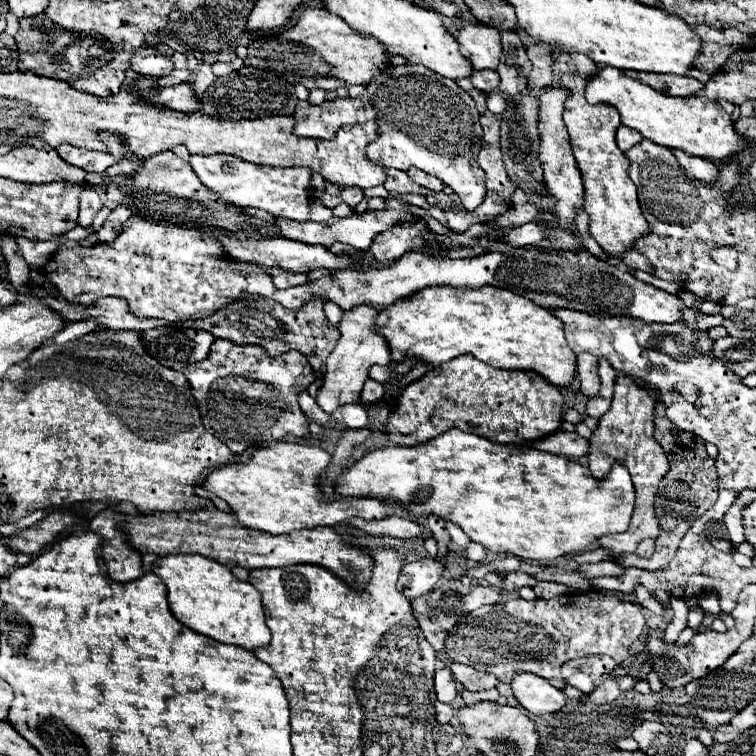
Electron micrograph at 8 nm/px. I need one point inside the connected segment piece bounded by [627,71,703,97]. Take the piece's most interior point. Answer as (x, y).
(677, 85)

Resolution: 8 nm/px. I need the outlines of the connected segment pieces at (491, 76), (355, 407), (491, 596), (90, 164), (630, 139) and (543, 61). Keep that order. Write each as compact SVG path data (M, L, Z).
M483 69L483 71L475 71L471 73L471 83L473 87L477 87L479 91L485 91L485 93L491 93L491 91L497 91L499 87L499 75L491 69Z
M359 403L343 405L343 409L339 409L339 417L341 417L343 425L349 429L361 429L361 427L365 427L365 423L369 419L363 405L359 405Z
M485 585L485 587L475 587L469 595L463 595L461 601L465 603L463 613L471 613L471 611L483 607L483 605L493 605L493 603L501 601L501 593L491 589L489 585Z
M103 137L103 143L111 149L111 155L101 153L101 151L79 149L79 147L73 147L73 145L61 145L57 149L57 153L65 163L81 167L87 173L103 173L109 165L117 163L123 157L123 147L119 145L119 141L115 137Z
M621 125L619 129L617 129L617 147L621 149L621 151L627 151L627 149L631 149L633 145L637 145L637 143L641 143L643 141L643 135L639 135L635 129L629 129L629 127L625 127L625 125Z
M529 45L527 55L533 63L527 83L529 92L549 87L552 83L553 63L555 63L553 51L547 49L545 45Z

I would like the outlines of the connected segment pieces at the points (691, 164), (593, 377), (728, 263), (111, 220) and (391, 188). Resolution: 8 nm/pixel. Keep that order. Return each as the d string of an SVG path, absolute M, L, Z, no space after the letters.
M673 149L673 155L675 155L677 161L681 163L681 167L685 167L685 169L689 171L691 177L695 177L695 179L699 179L699 181L703 181L703 183L711 183L711 181L715 181L715 177L719 175L717 165L711 163L711 161L707 161L707 159L689 157L687 153L683 153L683 151L679 151L679 149L677 149L677 151Z
M579 353L577 355L577 373L581 381L581 393L589 399L591 395L599 391L599 375L597 375L599 359L593 357L591 353Z
M721 247L721 249L713 249L711 257L717 265L727 267L727 269L737 269L737 253L731 247Z
M125 205L115 207L115 209L109 213L109 217L105 219L103 227L97 231L99 241L101 241L101 243L111 243L111 241L119 235L119 229L123 227L123 223L125 223L131 215L133 215L131 209L125 207Z
M387 169L387 181L383 183L383 187L387 189L389 195L399 197L405 193L419 193L419 195L431 195L431 191L427 191L424 187L415 185L409 175L405 171L399 169Z

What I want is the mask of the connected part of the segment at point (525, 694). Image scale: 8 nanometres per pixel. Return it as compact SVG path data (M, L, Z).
M519 673L513 679L511 687L513 687L513 695L519 701L519 705L533 715L557 713L567 703L567 697L563 691L555 689L549 681L533 673Z

